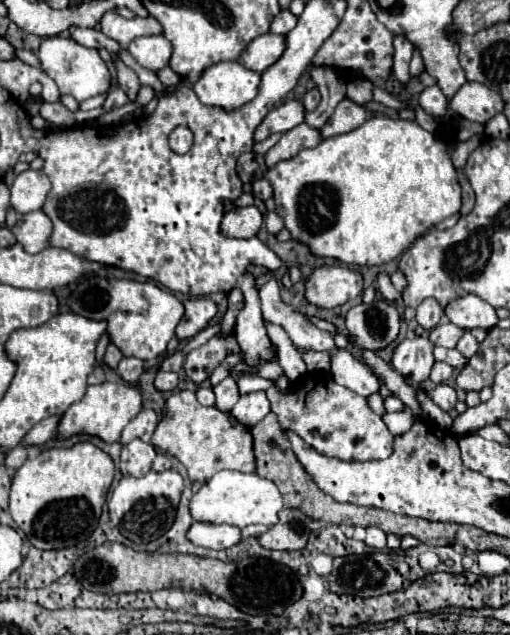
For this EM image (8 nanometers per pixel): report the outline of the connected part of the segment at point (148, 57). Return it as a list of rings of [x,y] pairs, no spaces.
[[[162,34],[134,38],[128,46],[128,52],[136,58],[136,62],[152,72],[158,72],[170,64],[172,44]]]

